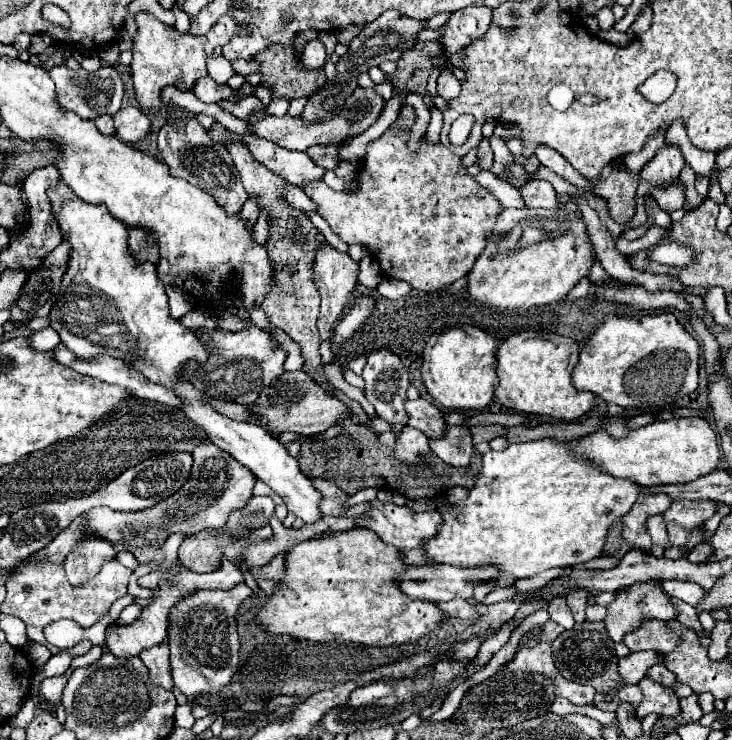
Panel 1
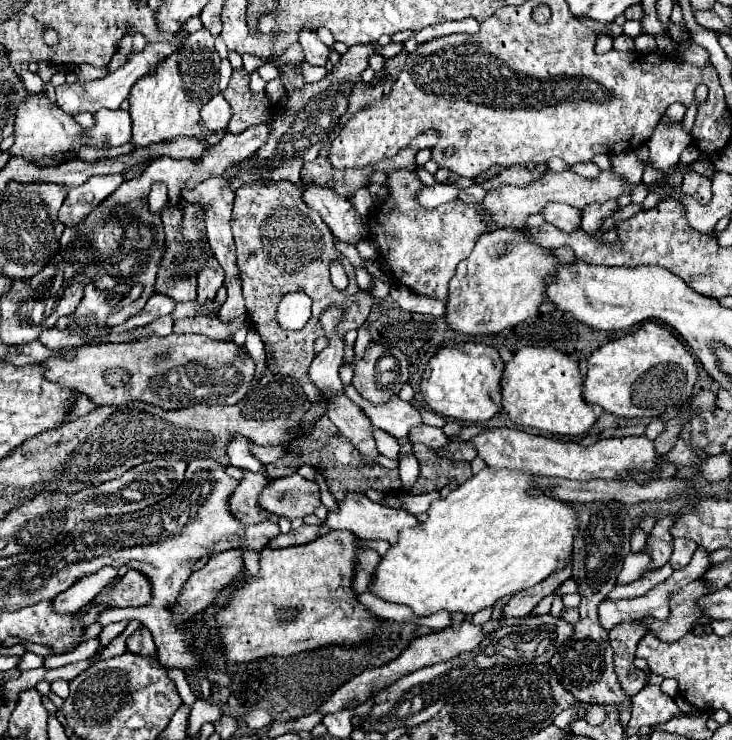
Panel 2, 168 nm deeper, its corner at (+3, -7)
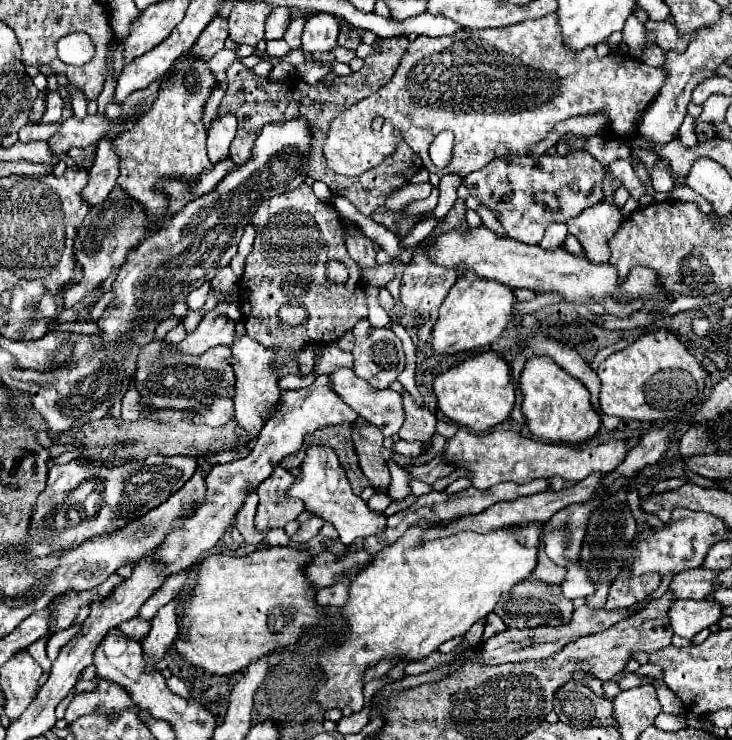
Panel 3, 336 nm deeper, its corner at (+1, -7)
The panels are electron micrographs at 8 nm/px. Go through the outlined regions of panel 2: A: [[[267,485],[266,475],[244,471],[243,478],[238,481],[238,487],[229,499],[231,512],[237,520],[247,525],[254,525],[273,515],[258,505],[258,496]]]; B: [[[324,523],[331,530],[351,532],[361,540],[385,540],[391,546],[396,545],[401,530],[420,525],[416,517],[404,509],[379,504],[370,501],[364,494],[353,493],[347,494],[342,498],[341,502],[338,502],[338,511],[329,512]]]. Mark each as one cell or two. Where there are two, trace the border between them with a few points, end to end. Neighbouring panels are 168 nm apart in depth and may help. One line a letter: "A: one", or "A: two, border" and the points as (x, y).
A: one
B: one

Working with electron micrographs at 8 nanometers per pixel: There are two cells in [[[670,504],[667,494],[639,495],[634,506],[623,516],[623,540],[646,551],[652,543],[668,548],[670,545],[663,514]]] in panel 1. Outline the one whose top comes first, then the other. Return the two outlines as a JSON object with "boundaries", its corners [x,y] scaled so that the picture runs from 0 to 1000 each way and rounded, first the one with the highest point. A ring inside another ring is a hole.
{"boundaries":[[[[911,668],[873,669],[866,684],[851,697],[851,730],[865,739],[887,745],[892,732],[881,712],[884,703],[892,696],[906,696],[915,681]]],[[[892,696],[884,703],[881,712],[884,712],[884,719],[893,735],[899,735],[907,742],[915,738],[906,696]]]]}

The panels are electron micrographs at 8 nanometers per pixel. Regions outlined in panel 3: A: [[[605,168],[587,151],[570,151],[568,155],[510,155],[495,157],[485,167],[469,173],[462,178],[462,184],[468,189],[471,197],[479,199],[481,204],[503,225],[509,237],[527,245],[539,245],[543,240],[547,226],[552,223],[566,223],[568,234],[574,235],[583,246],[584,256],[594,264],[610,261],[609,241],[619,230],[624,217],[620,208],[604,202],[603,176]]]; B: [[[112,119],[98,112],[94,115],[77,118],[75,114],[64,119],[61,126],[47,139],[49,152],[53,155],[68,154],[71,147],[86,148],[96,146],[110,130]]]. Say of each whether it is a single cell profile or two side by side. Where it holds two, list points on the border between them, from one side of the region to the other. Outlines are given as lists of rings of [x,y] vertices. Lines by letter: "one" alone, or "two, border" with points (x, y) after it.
A: two, border (603, 202), (592, 204), (565, 222)
B: one

